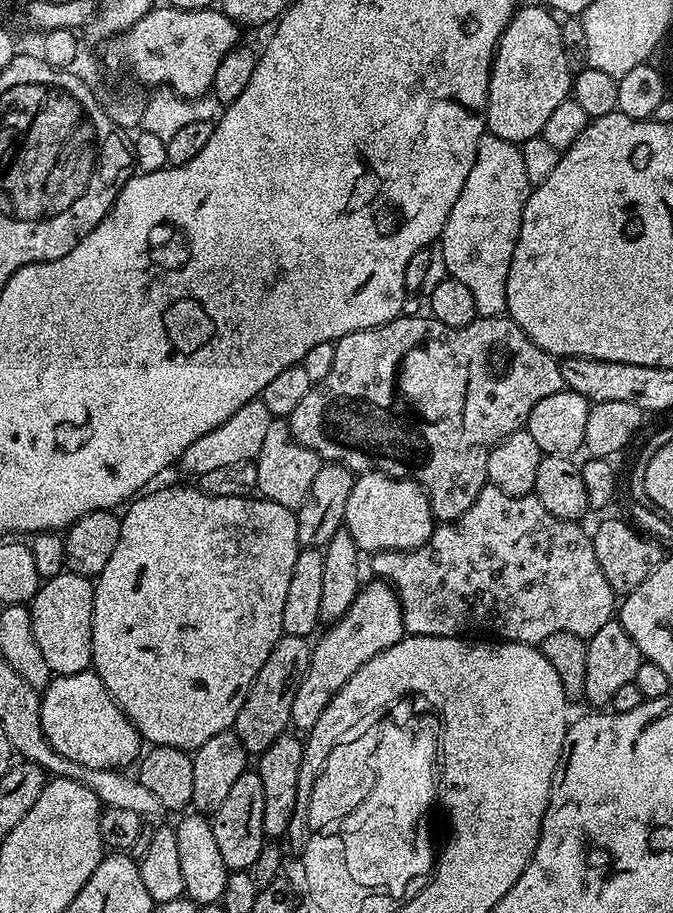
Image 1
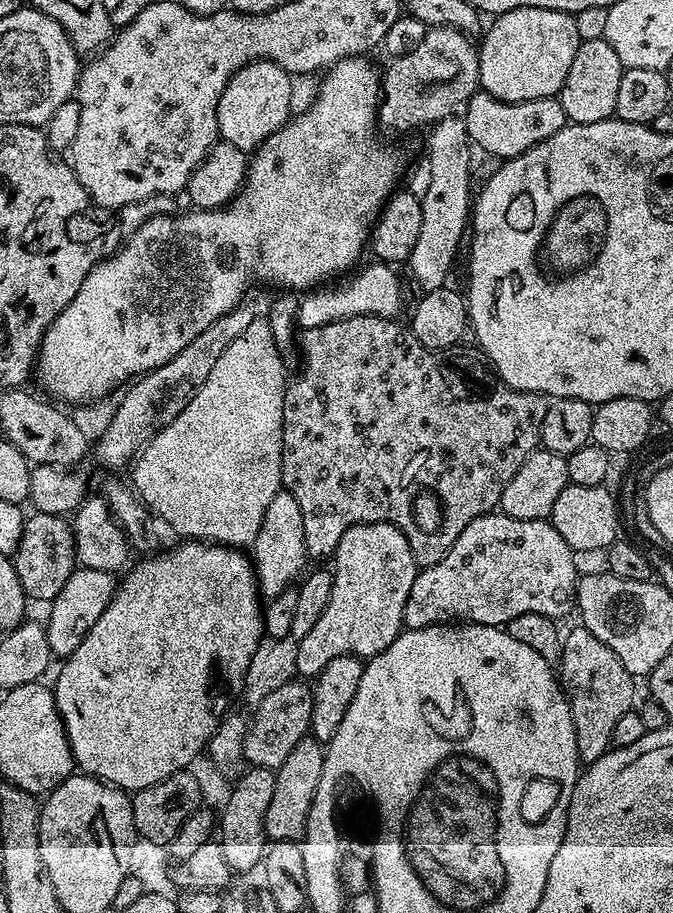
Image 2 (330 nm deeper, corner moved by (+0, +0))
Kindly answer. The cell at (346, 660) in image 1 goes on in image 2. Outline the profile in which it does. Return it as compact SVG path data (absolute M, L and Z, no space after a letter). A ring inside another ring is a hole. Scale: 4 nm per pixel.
M306 738L290 750L286 762L275 769L276 781L274 794L270 798L270 806L266 806L264 834L269 841L299 841L304 835L306 818L310 814L310 806L314 802L314 790L318 790L318 781L322 779L322 762L325 745L321 741Z

